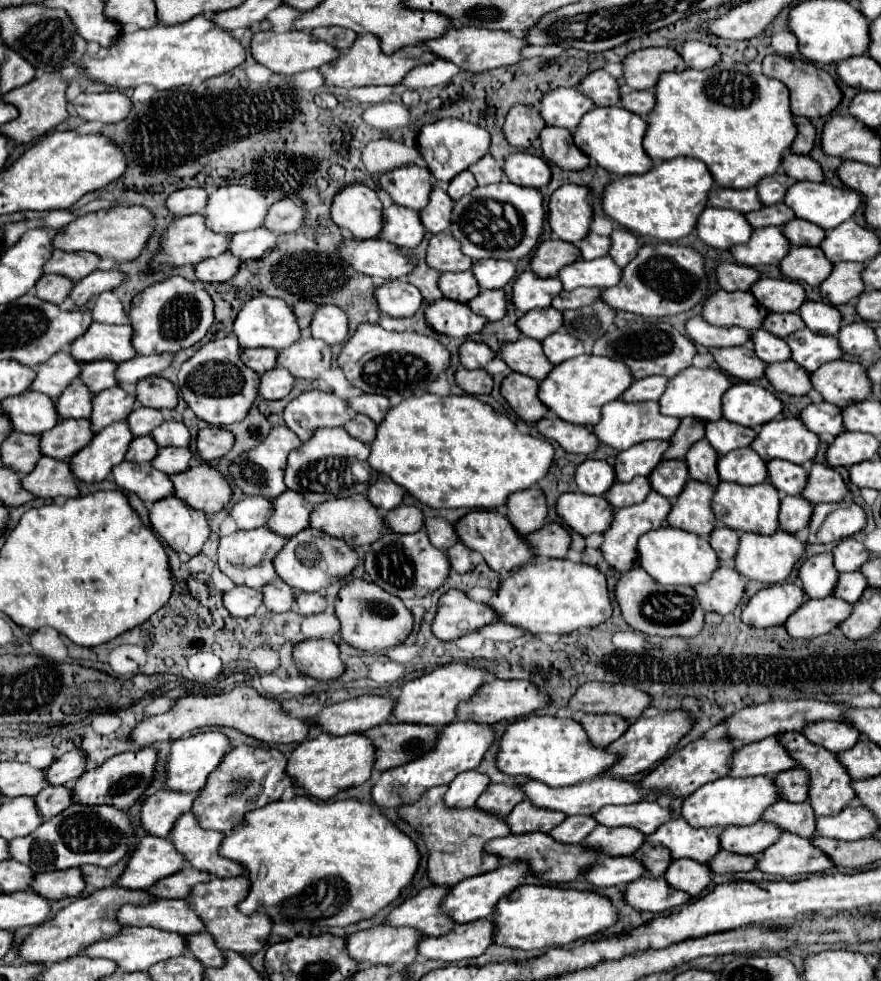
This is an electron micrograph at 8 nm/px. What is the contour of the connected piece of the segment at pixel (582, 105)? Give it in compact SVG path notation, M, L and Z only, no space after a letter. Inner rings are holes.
M556 88L542 98L540 114L548 126L576 130L580 118L594 108L594 102L576 88Z

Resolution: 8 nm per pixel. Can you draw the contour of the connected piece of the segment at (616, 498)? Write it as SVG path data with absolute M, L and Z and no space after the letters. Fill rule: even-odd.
M634 478L628 484L614 482L614 486L608 490L606 498L608 498L608 502L612 502L614 508L624 508L624 506L642 502L650 494L650 490L652 490L652 486L650 486L648 478Z

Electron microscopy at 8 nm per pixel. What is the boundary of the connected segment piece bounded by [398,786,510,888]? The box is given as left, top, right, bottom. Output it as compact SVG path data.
M444 786L428 790L428 794L420 802L412 806L402 806L398 810L398 816L406 820L424 838L428 846L428 880L436 886L452 888L464 878L496 870L500 858L486 854L484 844L492 838L508 836L510 832L508 826L504 826L506 822L494 814L480 812L478 808L466 808L466 810L446 808L442 802L444 792L446 792Z

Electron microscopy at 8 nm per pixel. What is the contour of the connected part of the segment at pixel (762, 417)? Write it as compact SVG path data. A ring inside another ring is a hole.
M752 382L734 384L724 394L724 418L728 418L730 422L748 428L760 428L780 414L782 414L780 398L758 384Z

